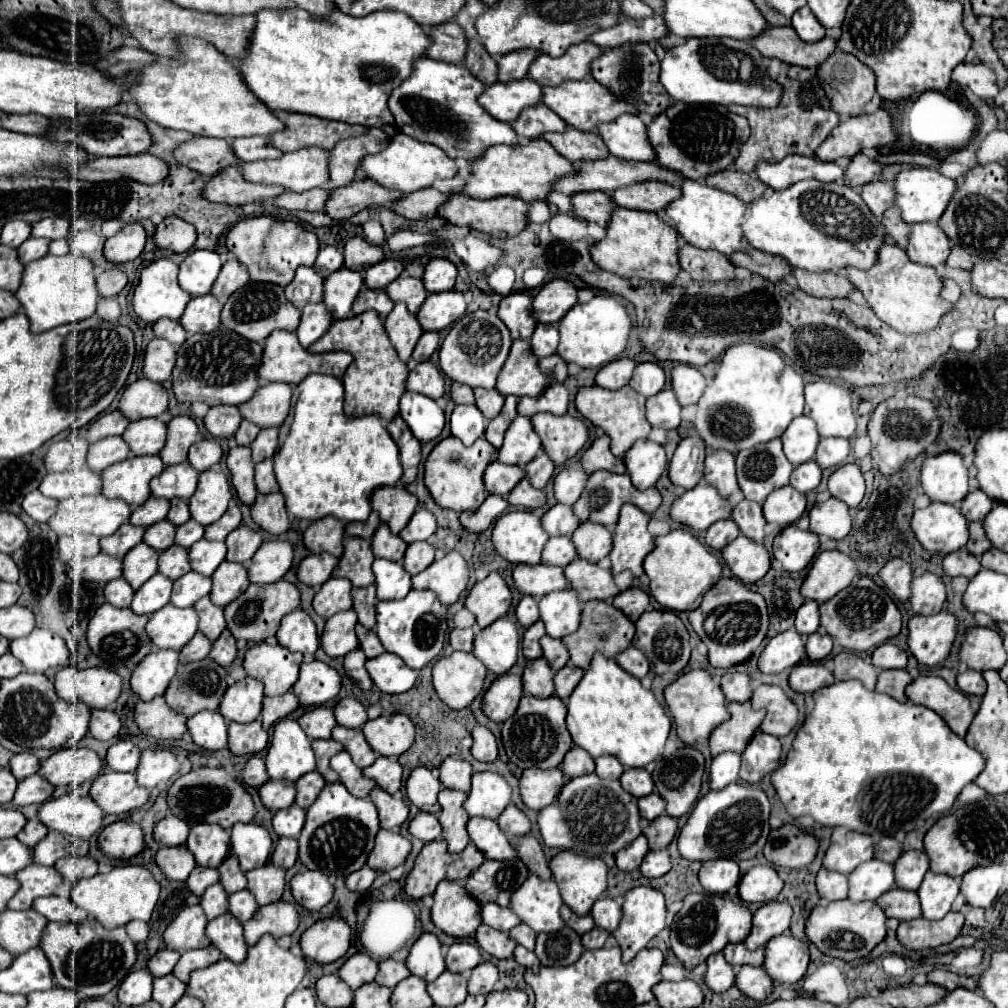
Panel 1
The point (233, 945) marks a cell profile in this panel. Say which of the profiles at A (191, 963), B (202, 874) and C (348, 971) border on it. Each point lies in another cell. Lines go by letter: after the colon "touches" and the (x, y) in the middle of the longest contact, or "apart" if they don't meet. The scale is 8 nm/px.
A: touches (218, 949)
B: apart
C: apart

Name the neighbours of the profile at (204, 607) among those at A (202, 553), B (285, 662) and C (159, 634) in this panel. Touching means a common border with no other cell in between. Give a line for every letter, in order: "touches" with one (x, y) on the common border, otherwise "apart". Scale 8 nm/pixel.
A: apart
B: apart
C: touches (198, 617)

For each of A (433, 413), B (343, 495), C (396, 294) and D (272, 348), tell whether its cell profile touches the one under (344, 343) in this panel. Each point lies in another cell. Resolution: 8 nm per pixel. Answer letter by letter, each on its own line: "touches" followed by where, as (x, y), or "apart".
A: touches (399, 402)
B: touches (357, 415)
C: apart
D: touches (335, 350)

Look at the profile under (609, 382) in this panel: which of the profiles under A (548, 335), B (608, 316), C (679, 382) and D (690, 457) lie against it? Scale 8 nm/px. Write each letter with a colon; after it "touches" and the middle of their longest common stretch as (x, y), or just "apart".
A: apart
B: touches (610, 362)
C: apart
D: apart

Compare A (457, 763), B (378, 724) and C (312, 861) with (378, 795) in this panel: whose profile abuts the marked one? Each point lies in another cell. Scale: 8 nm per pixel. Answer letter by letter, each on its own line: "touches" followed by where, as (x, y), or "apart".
A: apart
B: apart
C: touches (376, 810)

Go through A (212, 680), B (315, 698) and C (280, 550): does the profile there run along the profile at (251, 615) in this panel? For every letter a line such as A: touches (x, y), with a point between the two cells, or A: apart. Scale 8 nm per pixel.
A: apart
B: apart
C: touches (266, 584)

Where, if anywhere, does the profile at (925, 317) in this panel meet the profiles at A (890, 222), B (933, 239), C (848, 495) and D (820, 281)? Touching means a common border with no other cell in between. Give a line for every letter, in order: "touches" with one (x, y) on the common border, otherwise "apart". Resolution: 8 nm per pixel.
A: touches (895, 244)
B: touches (915, 262)
C: apart
D: touches (848, 279)

